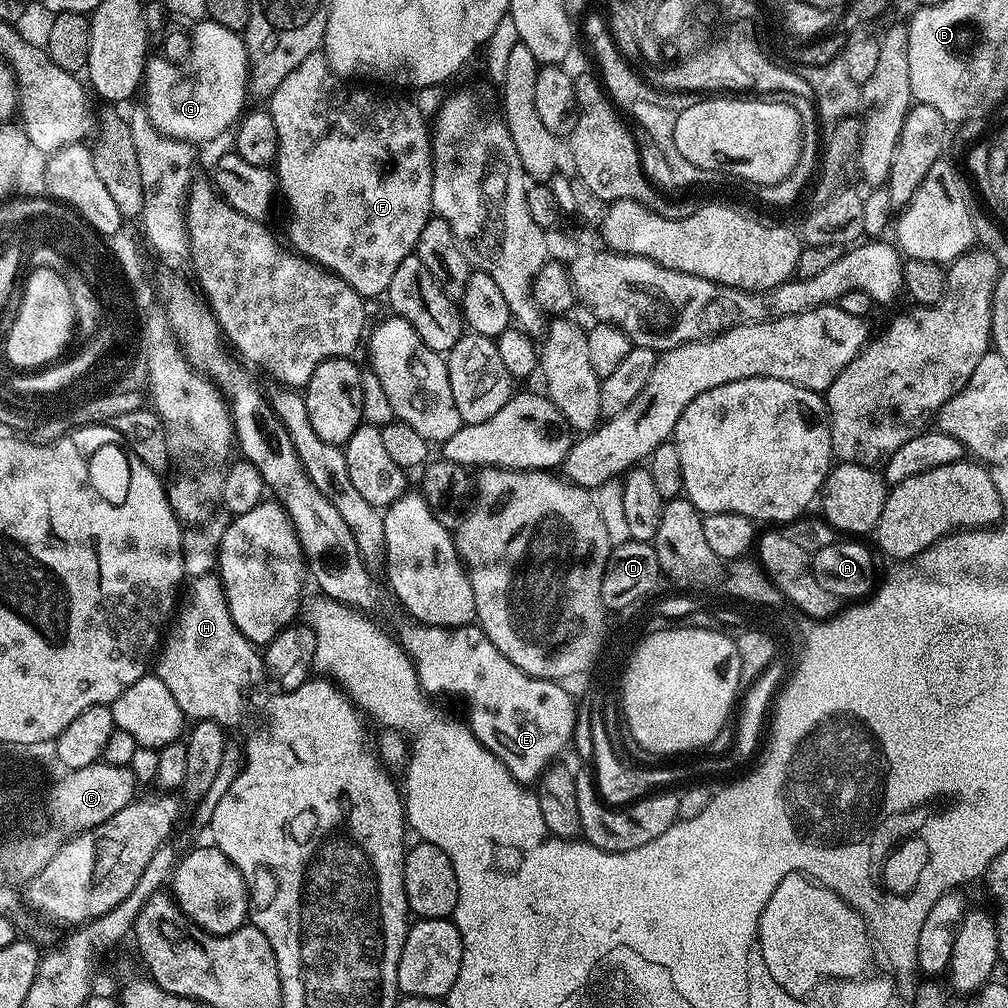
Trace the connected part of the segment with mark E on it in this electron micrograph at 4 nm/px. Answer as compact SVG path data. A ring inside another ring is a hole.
M412 626L402 636L404 651L412 658L416 666L416 677L420 679L421 689L425 693L454 692L468 703L468 712L472 715L470 727L490 754L494 754L509 770L519 784L528 786L539 781L540 773L563 750L568 748L575 730L577 705L570 693L564 689L563 683L555 680L540 680L537 676L528 676L510 658L506 658L490 642L490 638L479 626L463 628L433 628L431 626ZM448 640L456 640L456 656L452 656L452 644Z

